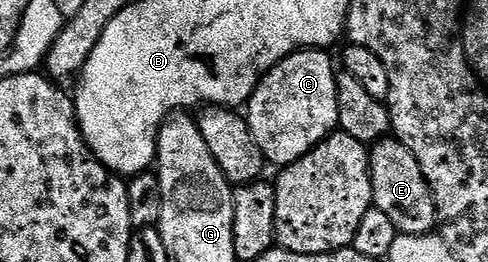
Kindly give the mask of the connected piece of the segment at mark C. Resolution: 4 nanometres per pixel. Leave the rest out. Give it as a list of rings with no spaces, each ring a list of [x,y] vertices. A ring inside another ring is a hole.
[[[301,49],[290,53],[280,65],[271,68],[253,91],[245,106],[247,126],[264,158],[275,167],[292,165],[305,156],[310,149],[321,144],[326,137],[336,132],[339,123],[339,100],[337,99],[337,65],[331,62],[330,52],[321,49]]]

